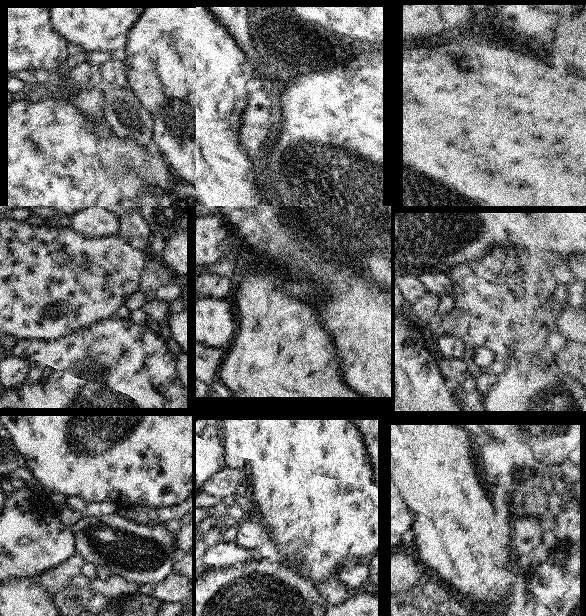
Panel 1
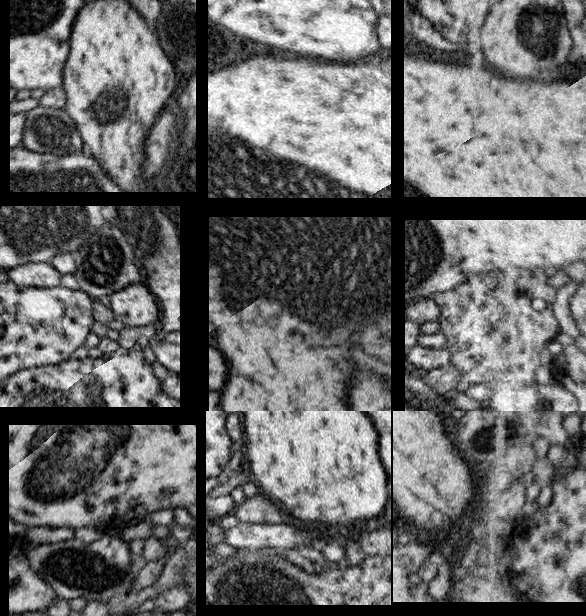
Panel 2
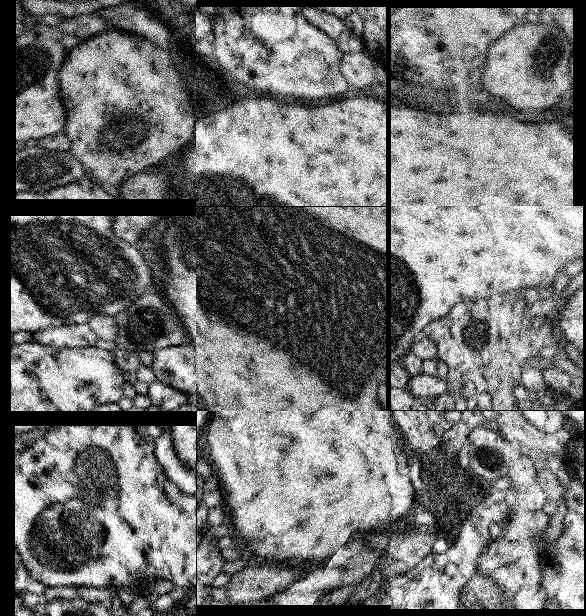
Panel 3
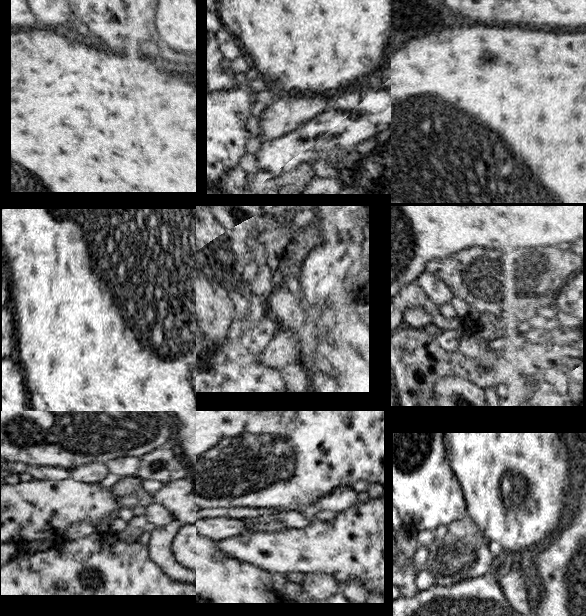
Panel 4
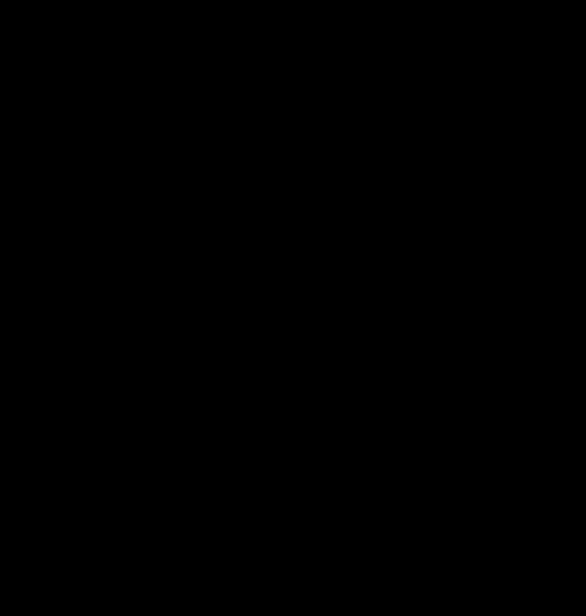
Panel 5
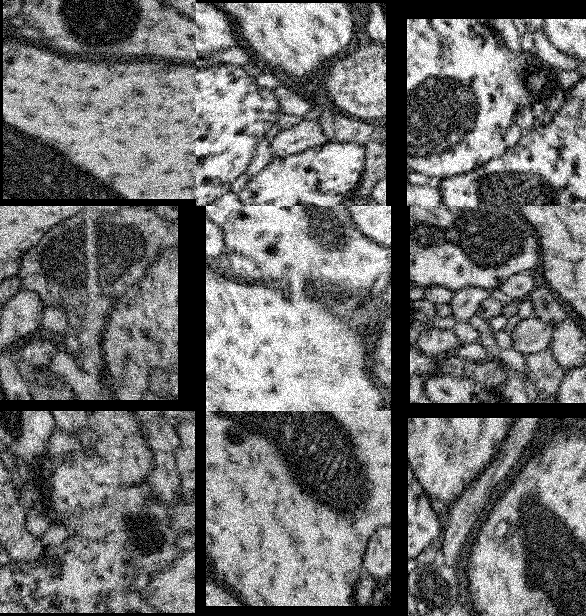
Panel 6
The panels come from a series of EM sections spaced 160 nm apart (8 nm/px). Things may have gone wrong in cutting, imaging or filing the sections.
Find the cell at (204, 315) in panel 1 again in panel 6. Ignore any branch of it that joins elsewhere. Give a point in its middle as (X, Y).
(572, 26)

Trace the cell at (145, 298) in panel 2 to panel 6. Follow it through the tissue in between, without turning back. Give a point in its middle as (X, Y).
(573, 347)

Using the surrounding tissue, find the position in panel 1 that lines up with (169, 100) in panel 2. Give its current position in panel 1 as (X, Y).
(233, 83)

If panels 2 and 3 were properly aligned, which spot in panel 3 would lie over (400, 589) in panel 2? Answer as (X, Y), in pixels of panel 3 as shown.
(438, 603)

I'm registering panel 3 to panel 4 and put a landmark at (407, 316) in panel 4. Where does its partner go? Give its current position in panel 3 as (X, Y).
(409, 386)

